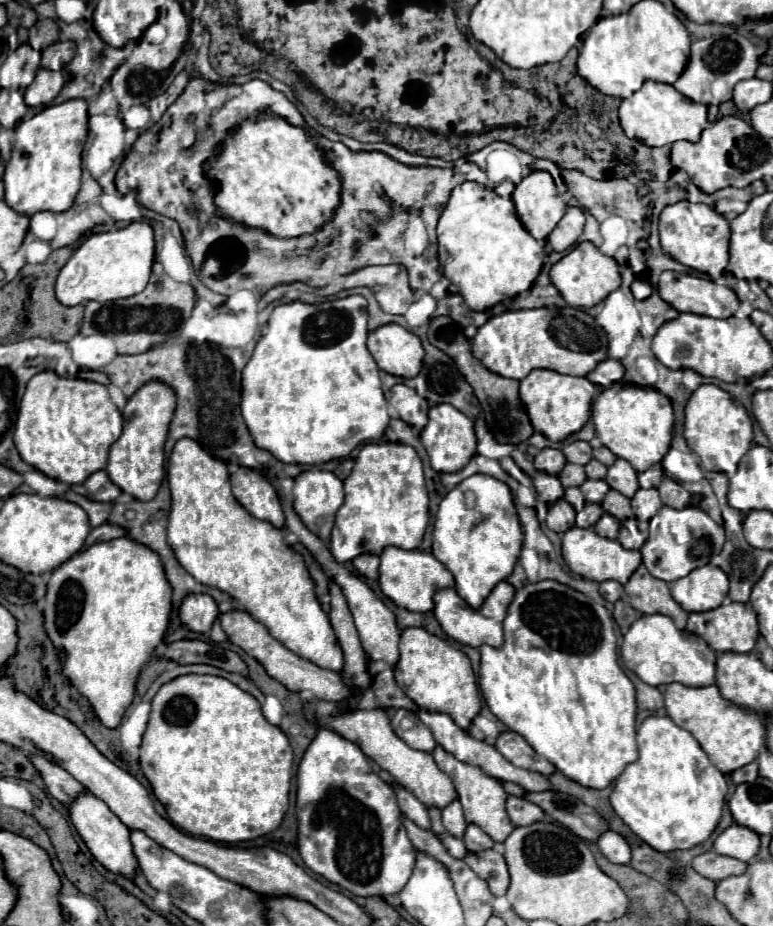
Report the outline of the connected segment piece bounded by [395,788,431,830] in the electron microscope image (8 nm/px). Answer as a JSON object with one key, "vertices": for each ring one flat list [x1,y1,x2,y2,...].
{"vertices":[[395,788,397,800,399,800,399,808,401,812,413,820,417,826,421,826,423,830,431,830,431,818,427,814,427,808,405,788]]}

